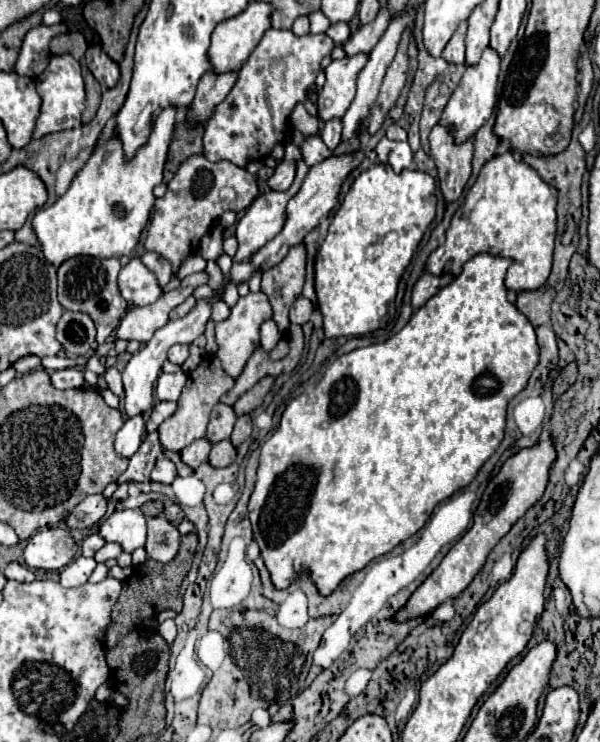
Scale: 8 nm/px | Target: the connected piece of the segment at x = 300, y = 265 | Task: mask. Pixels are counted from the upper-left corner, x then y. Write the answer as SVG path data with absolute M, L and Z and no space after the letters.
M296 244L290 248L286 258L264 270L262 274L262 292L268 296L274 320L282 332L282 336L288 334L288 310L292 302L300 296L304 286L304 268L306 268L306 246Z

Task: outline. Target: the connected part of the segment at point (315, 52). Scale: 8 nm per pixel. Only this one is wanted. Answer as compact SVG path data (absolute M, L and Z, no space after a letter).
M266 30L248 62L238 72L238 80L204 130L204 156L212 162L230 160L244 168L248 160L266 158L278 142L290 136L288 116L298 102L306 100L306 90L314 84L320 62L334 48L334 40L326 34L296 36L290 30Z

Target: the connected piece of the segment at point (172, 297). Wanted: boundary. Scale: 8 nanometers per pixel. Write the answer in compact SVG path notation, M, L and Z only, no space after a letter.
M206 270L186 276L178 288L162 294L154 304L132 308L130 312L126 312L126 316L118 326L118 338L148 342L154 336L154 332L168 322L170 310L182 304L198 286L206 282L208 282Z

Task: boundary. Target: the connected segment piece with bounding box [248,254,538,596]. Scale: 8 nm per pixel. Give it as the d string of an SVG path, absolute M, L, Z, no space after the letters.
M490 254L474 256L464 264L460 276L456 276L452 284L444 286L436 296L432 296L432 300L428 300L424 308L418 308L412 314L410 322L396 336L388 338L386 342L356 348L350 354L340 356L336 362L328 366L328 370L324 372L322 380L318 382L312 394L300 394L286 406L276 432L262 446L258 480L248 502L248 516L252 522L254 540L260 546L260 556L270 572L276 590L288 588L288 584L298 580L302 572L308 572L318 592L322 596L330 596L346 576L362 570L374 558L388 554L400 542L416 534L426 524L436 504L448 500L454 492L466 488L476 478L480 466L496 452L496 448L504 438L506 406L526 386L532 370L538 364L538 344L534 328L526 320L526 316L520 314L516 306L510 304L506 298L504 274L510 264L512 260L500 256Z

